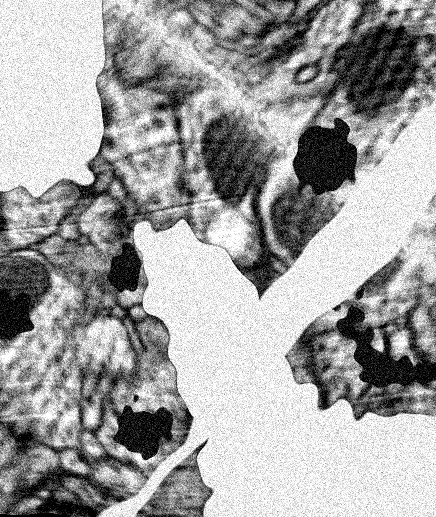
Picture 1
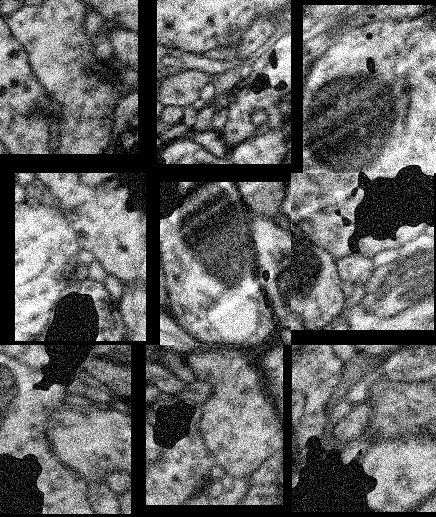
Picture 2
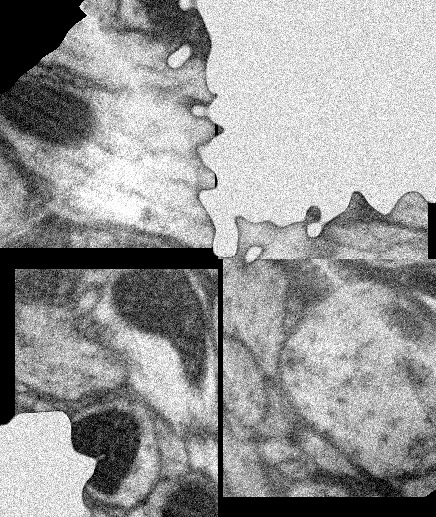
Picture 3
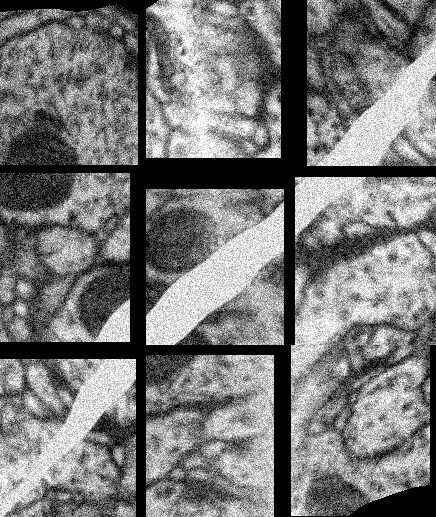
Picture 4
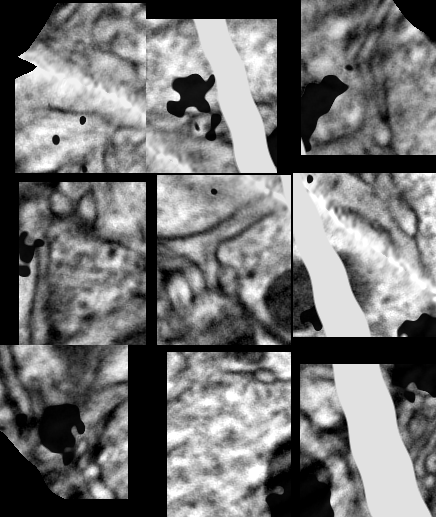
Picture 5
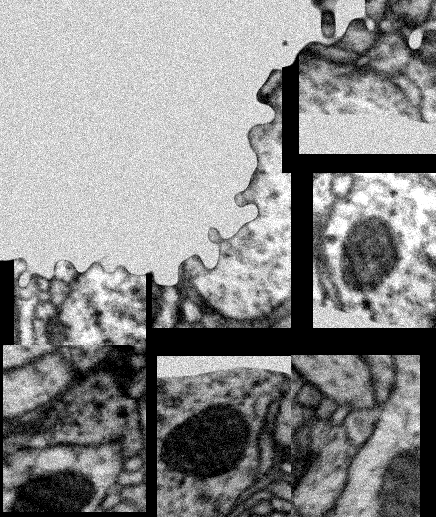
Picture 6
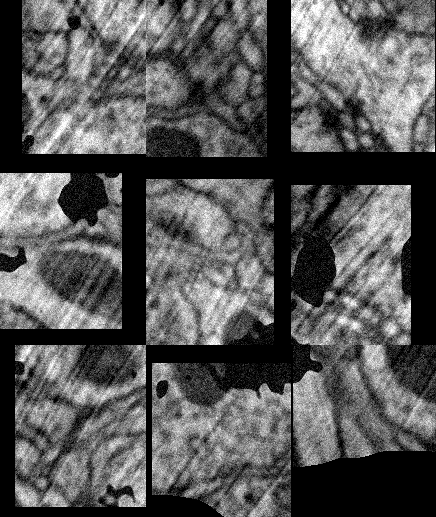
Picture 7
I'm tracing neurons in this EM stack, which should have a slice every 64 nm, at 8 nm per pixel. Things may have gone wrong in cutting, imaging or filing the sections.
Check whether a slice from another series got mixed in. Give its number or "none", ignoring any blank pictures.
3

